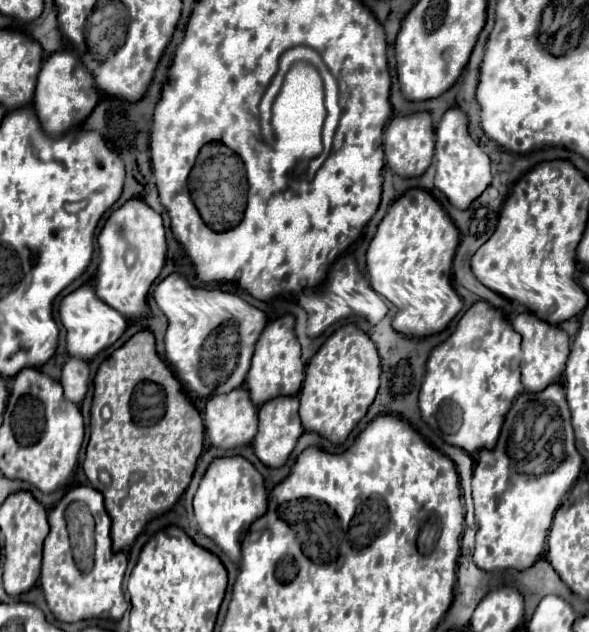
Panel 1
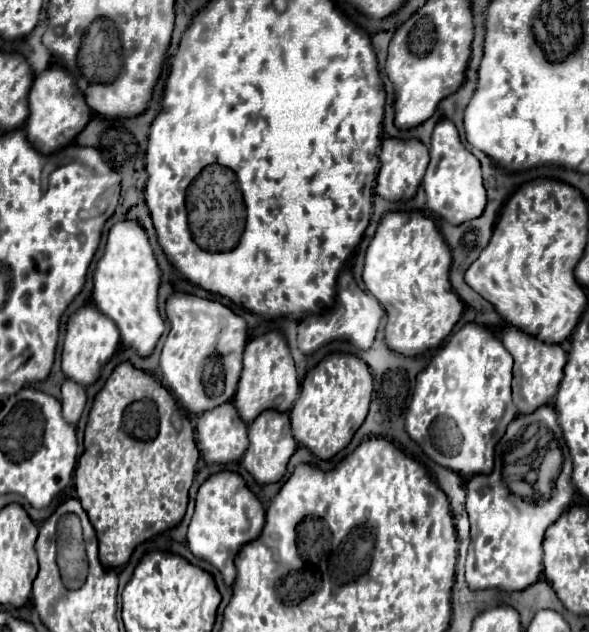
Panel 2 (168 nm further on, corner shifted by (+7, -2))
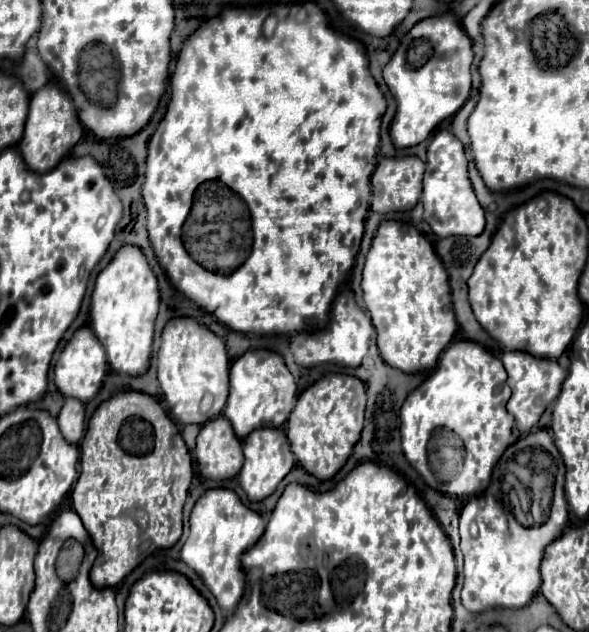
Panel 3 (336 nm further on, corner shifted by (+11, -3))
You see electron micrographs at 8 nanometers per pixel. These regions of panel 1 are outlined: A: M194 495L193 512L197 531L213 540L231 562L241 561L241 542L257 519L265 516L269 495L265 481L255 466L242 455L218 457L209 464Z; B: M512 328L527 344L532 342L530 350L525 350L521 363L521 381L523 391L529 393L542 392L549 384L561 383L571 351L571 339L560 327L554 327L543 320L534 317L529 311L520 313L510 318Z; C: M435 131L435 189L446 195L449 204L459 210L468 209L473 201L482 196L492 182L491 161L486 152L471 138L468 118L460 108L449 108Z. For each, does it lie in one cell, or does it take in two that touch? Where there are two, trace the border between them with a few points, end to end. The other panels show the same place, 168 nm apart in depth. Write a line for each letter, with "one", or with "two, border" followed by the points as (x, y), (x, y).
A: one
B: one
C: one

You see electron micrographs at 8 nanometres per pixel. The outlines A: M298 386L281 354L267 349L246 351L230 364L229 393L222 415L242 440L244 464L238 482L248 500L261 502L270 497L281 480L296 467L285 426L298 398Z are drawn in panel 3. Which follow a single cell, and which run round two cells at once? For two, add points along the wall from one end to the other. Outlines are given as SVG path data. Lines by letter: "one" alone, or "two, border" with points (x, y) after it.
A: two, border (284, 428), (262, 426), (255, 428), (242, 440)

